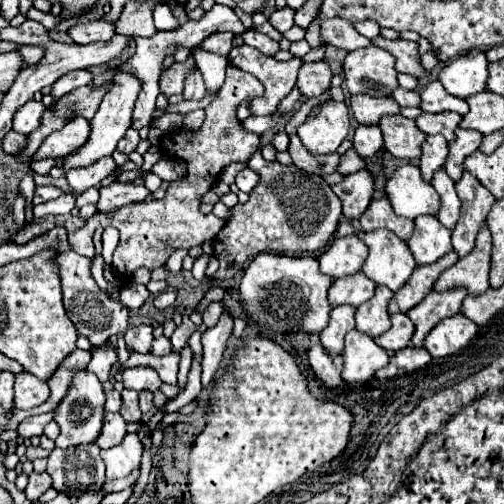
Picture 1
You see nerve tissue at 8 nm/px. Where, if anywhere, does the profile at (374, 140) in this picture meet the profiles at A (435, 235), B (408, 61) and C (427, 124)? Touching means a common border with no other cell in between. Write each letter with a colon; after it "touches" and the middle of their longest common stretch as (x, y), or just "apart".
A: apart
B: apart
C: apart

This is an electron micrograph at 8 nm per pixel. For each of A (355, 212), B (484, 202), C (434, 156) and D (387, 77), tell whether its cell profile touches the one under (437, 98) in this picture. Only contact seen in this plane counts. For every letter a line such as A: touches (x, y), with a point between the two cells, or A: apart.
A: apart
B: apart
C: apart
D: apart

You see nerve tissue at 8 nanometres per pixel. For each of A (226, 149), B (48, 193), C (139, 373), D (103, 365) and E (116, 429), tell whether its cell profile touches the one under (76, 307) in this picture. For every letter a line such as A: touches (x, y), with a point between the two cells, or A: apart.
A: touches (81, 255)
B: apart
C: apart
D: touches (100, 345)
E: apart

